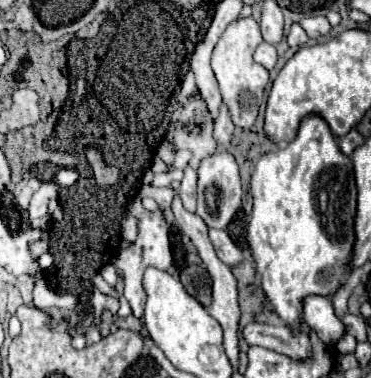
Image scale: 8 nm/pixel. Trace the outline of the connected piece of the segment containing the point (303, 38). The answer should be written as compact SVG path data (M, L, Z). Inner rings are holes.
M293 23L289 27L289 31L287 31L287 43L289 43L289 47L303 47L303 45L307 45L307 41L309 41L309 37L303 31L303 27L299 23Z

